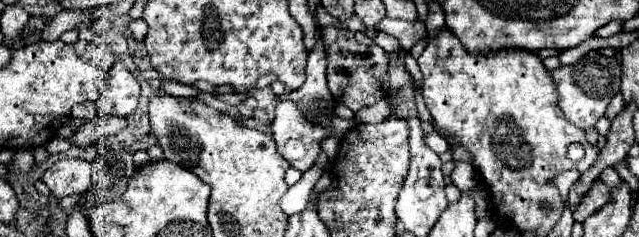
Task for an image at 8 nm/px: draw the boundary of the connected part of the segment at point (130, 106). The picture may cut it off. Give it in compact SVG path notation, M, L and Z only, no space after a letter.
M116 61L110 69L110 81L100 101L104 101L106 111L98 111L98 115L116 115L126 117L126 111L134 111L140 99L140 85L134 75Z

